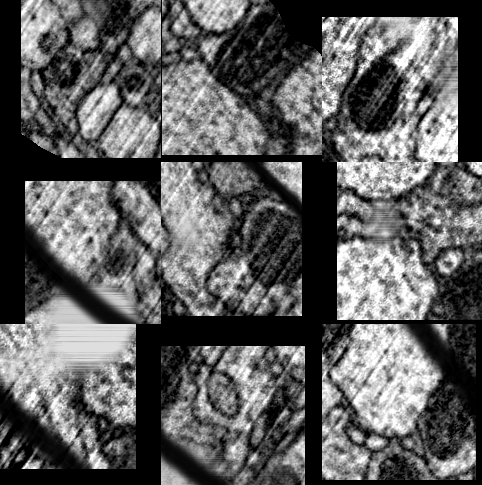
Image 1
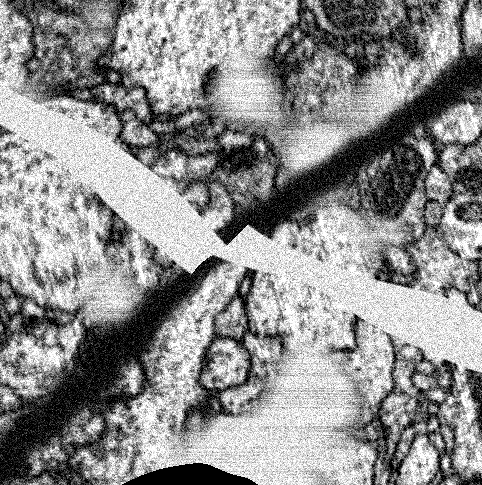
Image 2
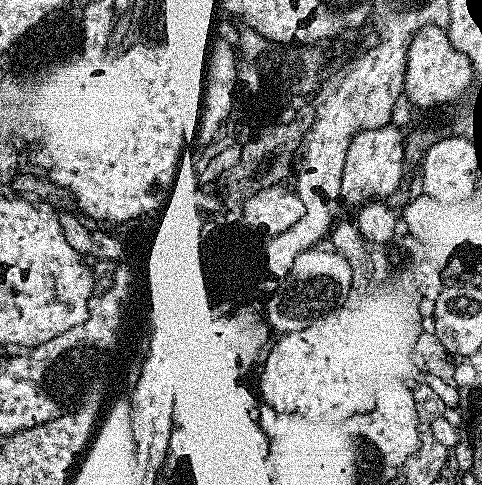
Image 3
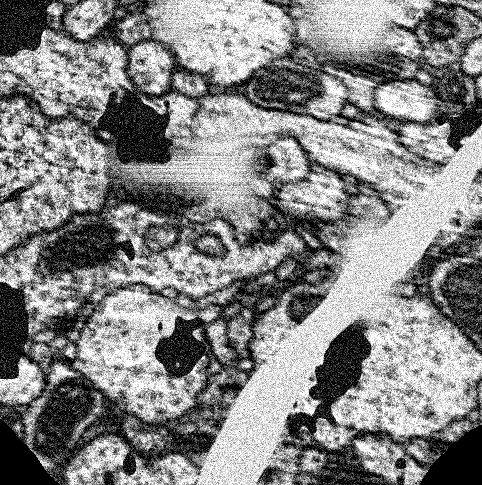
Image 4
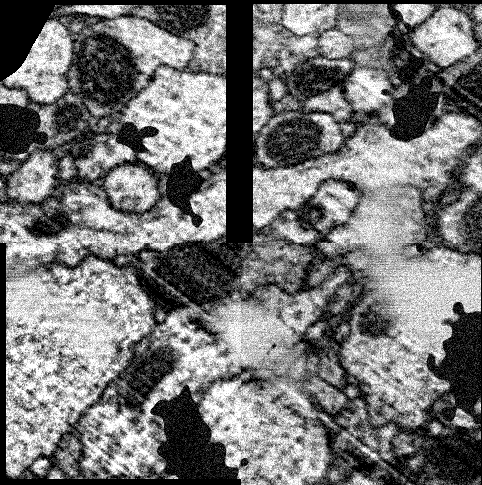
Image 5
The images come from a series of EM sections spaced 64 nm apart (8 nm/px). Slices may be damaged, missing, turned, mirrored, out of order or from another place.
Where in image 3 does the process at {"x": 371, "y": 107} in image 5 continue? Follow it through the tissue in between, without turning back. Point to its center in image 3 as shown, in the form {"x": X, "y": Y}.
{"x": 376, "y": 221}

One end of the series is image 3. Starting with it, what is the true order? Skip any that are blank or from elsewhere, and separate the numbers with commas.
3, 2, 1, 4, 5

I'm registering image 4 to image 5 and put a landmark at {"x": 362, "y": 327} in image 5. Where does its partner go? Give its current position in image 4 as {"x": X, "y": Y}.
{"x": 291, "y": 309}

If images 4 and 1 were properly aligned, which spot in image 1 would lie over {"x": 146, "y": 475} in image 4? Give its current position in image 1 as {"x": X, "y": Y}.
{"x": 321, "y": 128}

